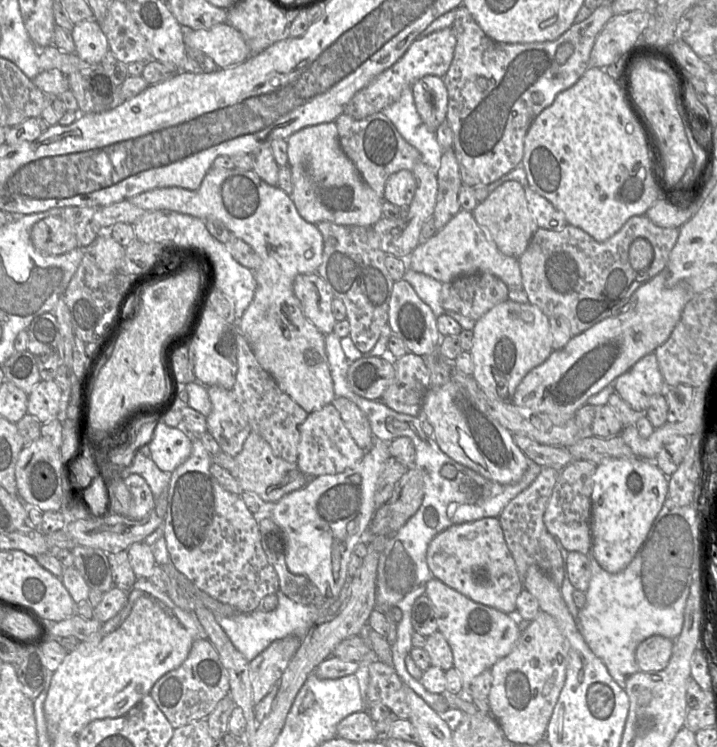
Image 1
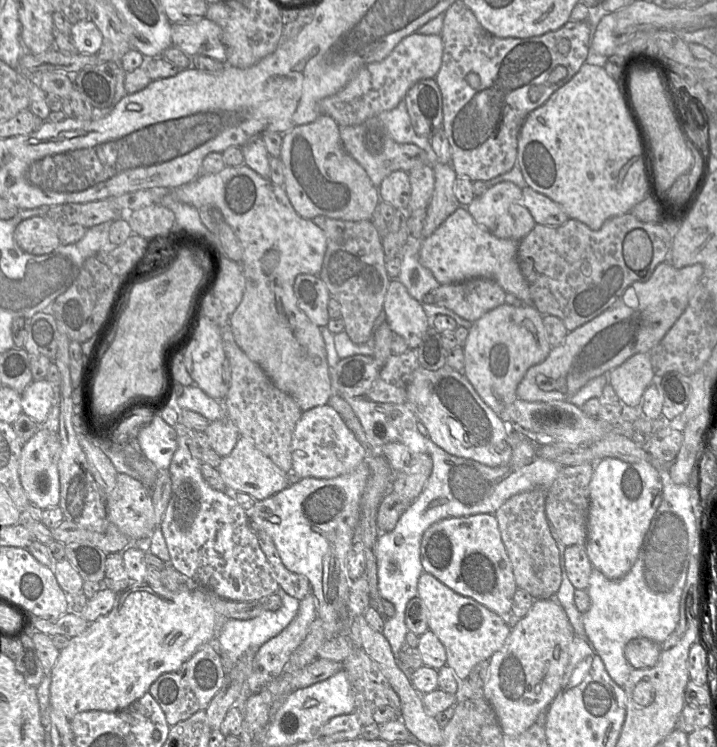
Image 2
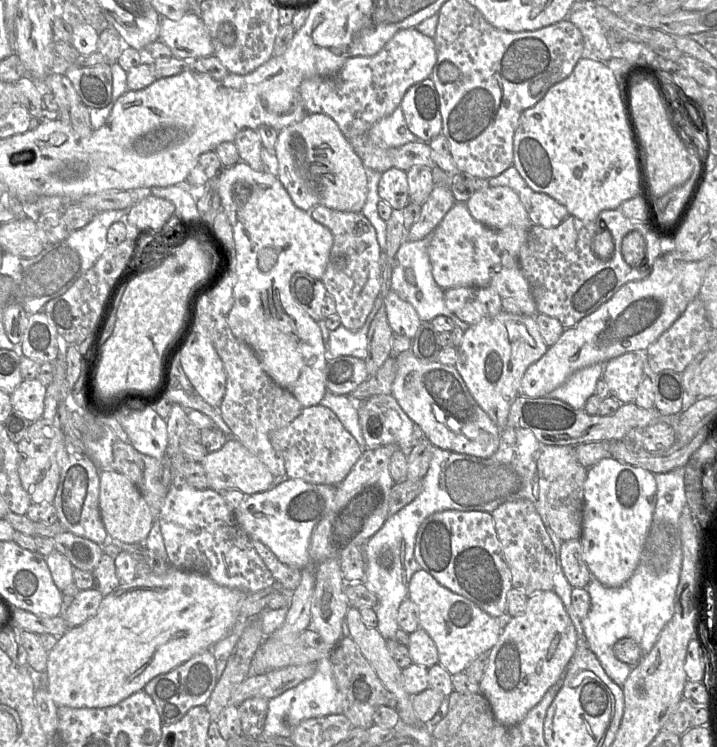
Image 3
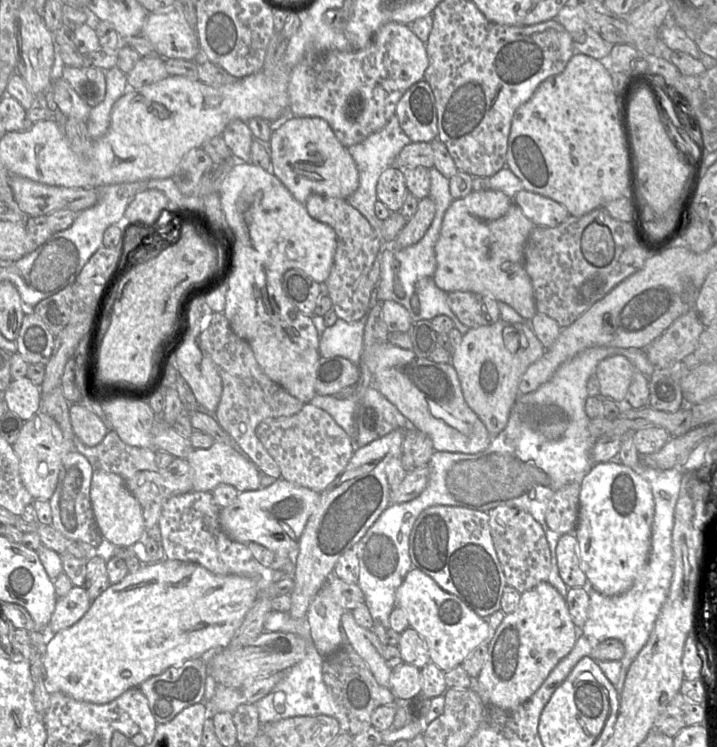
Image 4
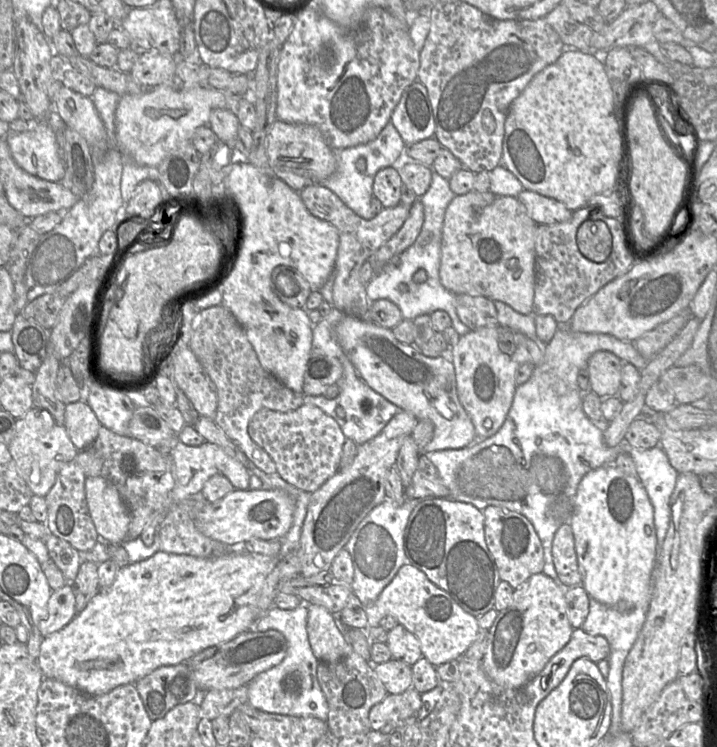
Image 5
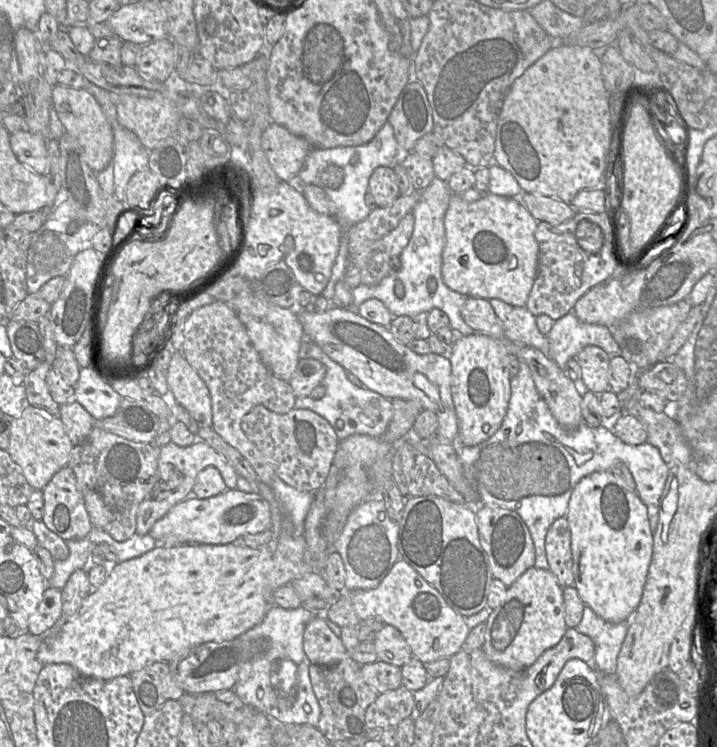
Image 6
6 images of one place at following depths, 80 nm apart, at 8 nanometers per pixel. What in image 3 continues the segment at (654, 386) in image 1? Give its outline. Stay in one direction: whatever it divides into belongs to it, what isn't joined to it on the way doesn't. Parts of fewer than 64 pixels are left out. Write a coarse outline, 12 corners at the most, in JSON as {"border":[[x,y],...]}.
{"border":[[643,353],[604,364],[602,379],[621,404],[632,403],[645,376]]}

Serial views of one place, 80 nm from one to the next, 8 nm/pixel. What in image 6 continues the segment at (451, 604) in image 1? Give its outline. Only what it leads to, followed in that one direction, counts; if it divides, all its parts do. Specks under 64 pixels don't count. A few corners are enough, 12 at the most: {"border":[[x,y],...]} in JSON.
{"border":[[402,559],[347,591],[361,620],[395,627],[423,664],[450,658],[465,618]]}

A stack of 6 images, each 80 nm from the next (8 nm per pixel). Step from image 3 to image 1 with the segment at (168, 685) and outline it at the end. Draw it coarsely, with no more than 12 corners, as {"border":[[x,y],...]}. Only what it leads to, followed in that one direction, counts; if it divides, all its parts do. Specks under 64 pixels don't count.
{"border":[[204,635],[150,691],[174,729],[207,718],[228,673]]}

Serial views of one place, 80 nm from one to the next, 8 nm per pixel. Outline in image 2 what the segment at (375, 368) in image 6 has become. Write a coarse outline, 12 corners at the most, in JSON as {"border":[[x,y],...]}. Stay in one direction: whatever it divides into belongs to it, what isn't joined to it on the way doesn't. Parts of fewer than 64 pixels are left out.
{"border":[[418,367],[405,404],[447,453],[510,461],[508,426],[463,372]]}

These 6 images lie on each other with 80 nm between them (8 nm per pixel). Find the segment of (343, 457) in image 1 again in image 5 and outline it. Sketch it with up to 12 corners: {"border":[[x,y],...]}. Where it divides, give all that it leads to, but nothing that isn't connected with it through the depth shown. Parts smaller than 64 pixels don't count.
{"border":[[314,405],[263,408],[250,438],[279,476],[313,493],[339,469],[346,438]]}

